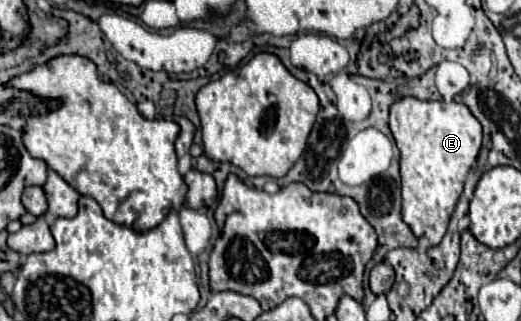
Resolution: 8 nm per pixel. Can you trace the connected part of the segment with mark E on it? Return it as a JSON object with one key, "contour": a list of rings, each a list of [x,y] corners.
{"contour":[[[406,96],[390,106],[390,132],[400,150],[402,220],[416,238],[428,238],[438,246],[448,220],[462,194],[464,180],[476,162],[482,144],[482,126],[462,102],[422,102]]]}

